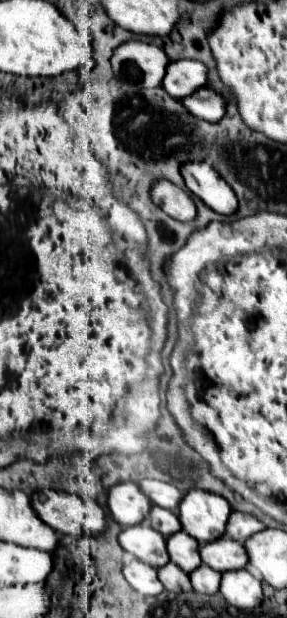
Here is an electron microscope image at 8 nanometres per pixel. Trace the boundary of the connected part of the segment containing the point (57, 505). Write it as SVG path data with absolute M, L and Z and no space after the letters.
M40 490L32 494L32 506L40 520L56 532L78 538L84 534L88 504L80 496L60 490Z

